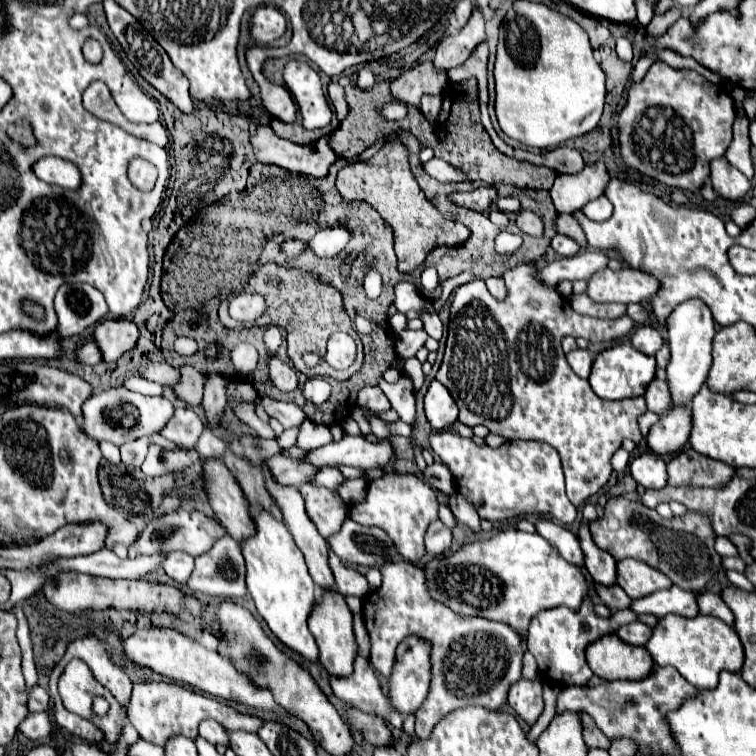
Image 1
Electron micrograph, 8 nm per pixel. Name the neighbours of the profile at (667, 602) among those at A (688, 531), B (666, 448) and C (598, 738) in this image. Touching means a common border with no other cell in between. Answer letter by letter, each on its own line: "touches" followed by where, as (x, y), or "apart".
A: touches (686, 588)
B: apart
C: apart

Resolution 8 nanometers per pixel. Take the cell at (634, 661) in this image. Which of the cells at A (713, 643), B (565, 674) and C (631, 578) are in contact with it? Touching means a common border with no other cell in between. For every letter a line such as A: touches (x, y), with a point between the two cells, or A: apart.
A: touches (650, 654)
B: touches (589, 644)
C: apart

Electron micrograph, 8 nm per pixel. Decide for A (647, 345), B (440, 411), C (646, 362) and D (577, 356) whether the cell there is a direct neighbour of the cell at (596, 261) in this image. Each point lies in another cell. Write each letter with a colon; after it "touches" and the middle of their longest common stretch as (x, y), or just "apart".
A: apart
B: apart
C: apart
D: apart

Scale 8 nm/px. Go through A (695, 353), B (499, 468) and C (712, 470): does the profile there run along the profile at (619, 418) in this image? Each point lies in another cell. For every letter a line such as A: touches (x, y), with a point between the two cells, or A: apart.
A: apart
B: touches (560, 463)
C: apart

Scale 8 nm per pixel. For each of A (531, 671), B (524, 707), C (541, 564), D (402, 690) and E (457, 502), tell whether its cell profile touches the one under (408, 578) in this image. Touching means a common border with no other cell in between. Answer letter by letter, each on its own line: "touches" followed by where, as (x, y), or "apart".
A: touches (522, 664)
B: touches (509, 689)
C: touches (464, 614)
D: touches (429, 662)
E: apart

